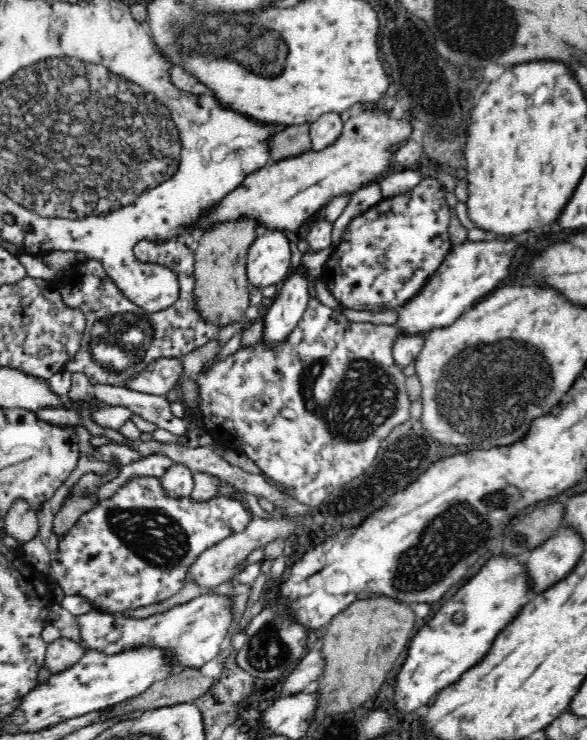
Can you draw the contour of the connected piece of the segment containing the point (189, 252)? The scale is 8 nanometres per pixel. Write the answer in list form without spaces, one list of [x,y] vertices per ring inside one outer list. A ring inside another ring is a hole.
[[[180,240],[164,244],[140,241],[135,246],[135,254],[142,261],[160,263],[178,273],[180,296],[170,308],[150,315],[142,313],[140,308],[119,293],[102,264],[90,258],[74,265],[57,282],[64,302],[70,307],[82,309],[87,319],[82,346],[65,364],[65,368],[70,372],[84,373],[89,383],[123,386],[127,378],[144,370],[148,360],[183,357],[187,352],[205,345],[220,334],[220,325],[207,324],[200,309],[196,307],[193,246],[186,248]],[[125,314],[132,314],[134,318],[127,320],[123,317]],[[145,340],[149,340],[150,345],[138,360],[128,358],[120,346],[127,342],[138,345]]]

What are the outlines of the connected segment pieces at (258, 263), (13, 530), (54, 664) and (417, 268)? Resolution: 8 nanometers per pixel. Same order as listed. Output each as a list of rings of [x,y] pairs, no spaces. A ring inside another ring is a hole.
[[[268,228],[262,236],[258,236],[252,242],[252,246],[247,252],[247,277],[251,284],[262,290],[265,286],[273,284],[279,286],[282,283],[288,272],[292,270],[292,246],[290,246],[292,240],[289,233]]]
[[[26,499],[14,500],[4,515],[4,530],[22,545],[36,542],[40,531],[36,508]]]
[[[60,637],[50,644],[47,644],[44,666],[48,667],[52,674],[56,674],[74,666],[82,656],[86,648],[81,643],[72,639]]]
[[[426,177],[406,193],[382,199],[374,207],[356,215],[342,233],[340,242],[321,270],[321,278],[346,309],[384,312],[399,309],[422,292],[430,276],[440,268],[451,251],[449,218],[444,187],[438,179]]]

